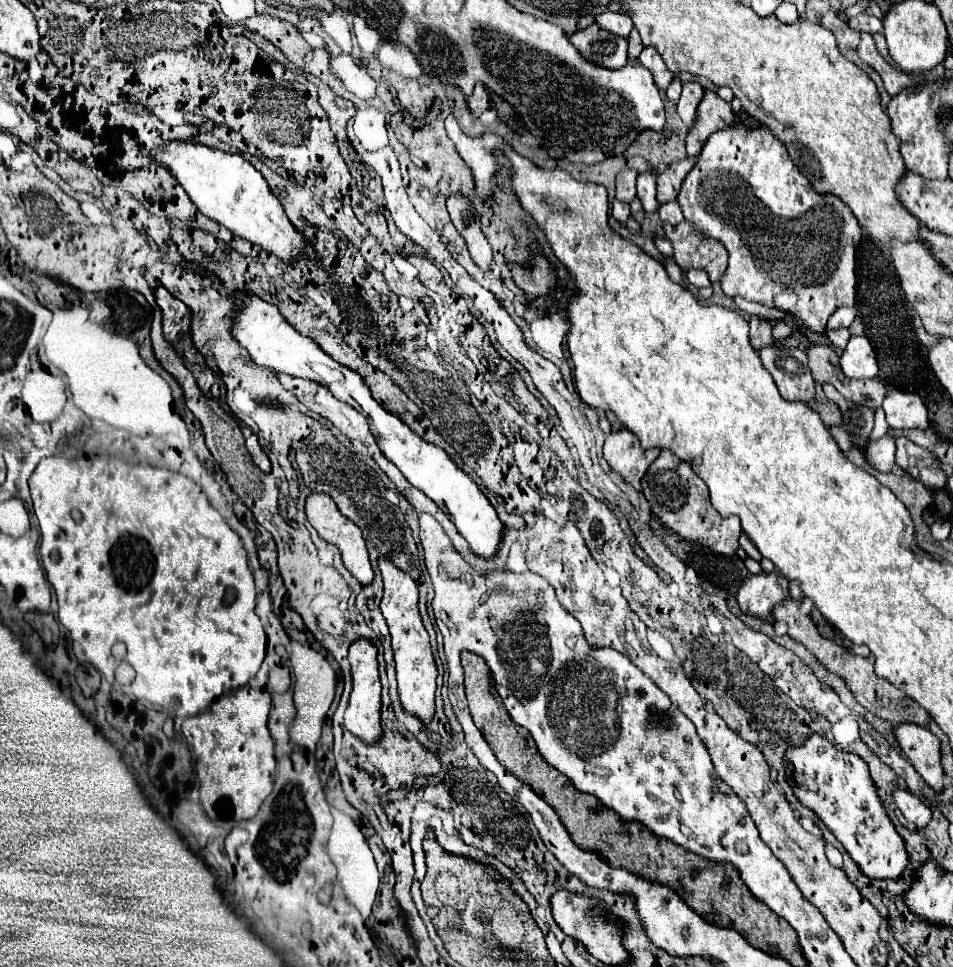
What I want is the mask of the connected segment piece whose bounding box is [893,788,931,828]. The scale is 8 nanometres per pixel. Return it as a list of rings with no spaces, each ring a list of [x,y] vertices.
[[[899,788],[893,792],[893,800],[901,810],[901,814],[905,816],[905,820],[915,822],[917,828],[925,828],[931,822],[931,808],[923,800],[919,800],[915,794]]]

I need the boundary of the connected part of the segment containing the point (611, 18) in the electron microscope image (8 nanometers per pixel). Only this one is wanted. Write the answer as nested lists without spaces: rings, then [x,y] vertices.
[[[605,12],[605,14],[599,14],[597,16],[597,24],[603,30],[609,30],[611,34],[617,34],[621,38],[629,38],[629,34],[633,30],[631,18],[627,14],[621,14],[621,12]]]

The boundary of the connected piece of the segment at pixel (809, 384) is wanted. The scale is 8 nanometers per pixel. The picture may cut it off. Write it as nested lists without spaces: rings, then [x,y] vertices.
[[[767,346],[759,350],[763,366],[771,372],[781,396],[791,402],[811,402],[815,398],[815,380],[807,366],[807,354],[799,348],[787,350]]]

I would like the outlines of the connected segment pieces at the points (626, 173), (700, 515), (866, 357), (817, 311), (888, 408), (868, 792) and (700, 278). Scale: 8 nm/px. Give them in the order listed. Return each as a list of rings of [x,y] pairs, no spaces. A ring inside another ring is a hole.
[[[621,170],[617,174],[617,200],[631,202],[635,198],[635,170]]]
[[[661,450],[659,458],[649,466],[645,476],[641,478],[643,494],[649,500],[653,514],[661,518],[661,522],[677,532],[681,538],[689,542],[697,542],[717,554],[733,556],[739,548],[741,526],[737,516],[721,518],[717,510],[709,502],[709,490],[703,480],[693,472],[693,468],[681,462],[671,450]]]
[[[851,336],[843,356],[841,370],[847,378],[873,378],[879,372],[875,350],[865,336]]]
[[[737,124],[737,126],[727,126],[723,130],[713,132],[703,144],[693,170],[683,180],[677,202],[683,208],[685,220],[693,222],[701,232],[709,234],[711,238],[721,240],[723,246],[727,248],[729,266],[721,278],[721,288],[725,296],[729,298],[741,296],[749,302],[759,302],[763,306],[775,308],[775,298],[779,294],[793,292],[799,296],[799,300],[795,304],[795,310],[789,314],[799,318],[813,332],[823,332],[827,318],[837,308],[855,304],[855,284],[857,284],[855,254],[857,254],[857,246],[861,242],[863,230],[857,218],[851,214],[851,210],[837,196],[817,194],[813,190],[809,180],[793,164],[785,144],[765,124],[755,126],[755,128]],[[741,198],[747,202],[747,208],[741,206],[739,202]],[[751,218],[757,220],[753,226],[747,224],[747,220]],[[767,234],[769,234],[767,242],[751,240],[751,236],[763,238]]]
[[[891,390],[883,400],[883,410],[891,428],[925,430],[929,428],[929,412],[917,394]]]
[[[811,736],[805,746],[787,750],[785,760],[791,764],[793,774],[789,782],[795,796],[819,814],[823,824],[835,834],[849,856],[857,862],[861,872],[869,878],[899,878],[905,842],[889,820],[877,786],[869,776],[867,764],[857,756],[837,750],[827,738]]]
[[[693,268],[693,270],[687,270],[685,272],[685,280],[687,284],[701,284],[701,286],[711,286],[711,280],[709,280],[709,274],[705,270],[699,270],[699,268]]]

